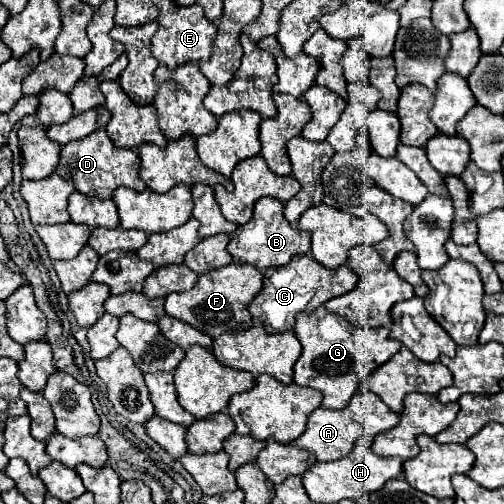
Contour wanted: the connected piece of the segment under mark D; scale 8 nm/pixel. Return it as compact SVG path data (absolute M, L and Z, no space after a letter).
M95 130L87 138L81 138L77 142L69 142L61 148L61 158L59 158L55 172L63 180L73 182L77 192L87 194L87 196L95 196L99 200L107 200L113 196L113 192L119 186L129 186L137 192L145 190L145 182L139 178L139 166L141 166L141 160L135 150L115 148L105 130Z

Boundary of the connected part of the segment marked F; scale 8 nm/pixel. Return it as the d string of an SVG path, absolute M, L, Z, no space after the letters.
M231 262L229 266L201 274L191 290L169 294L165 308L169 316L191 324L193 328L209 334L211 338L217 338L225 332L253 326L253 316L249 314L247 306L253 300L253 296L257 296L261 286L263 286L263 276L253 264Z

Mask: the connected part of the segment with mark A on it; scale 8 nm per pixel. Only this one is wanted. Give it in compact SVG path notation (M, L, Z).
M361 382L359 390L351 398L351 402L341 410L325 410L317 408L309 414L307 430L301 438L297 438L297 446L313 452L319 462L331 462L347 456L353 448L353 444L361 436L377 436L385 430L391 430L399 422L399 414L395 414L379 396L375 396L365 382Z

